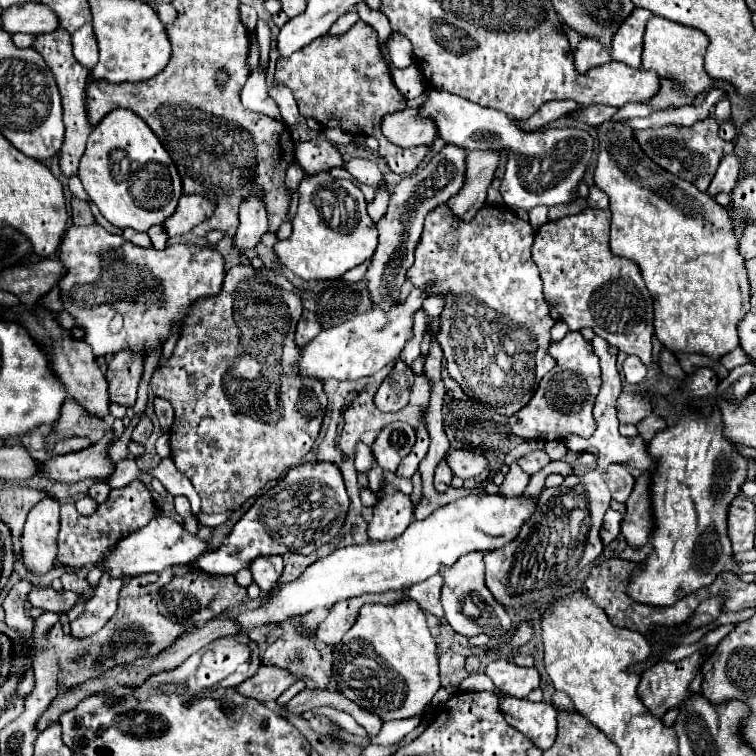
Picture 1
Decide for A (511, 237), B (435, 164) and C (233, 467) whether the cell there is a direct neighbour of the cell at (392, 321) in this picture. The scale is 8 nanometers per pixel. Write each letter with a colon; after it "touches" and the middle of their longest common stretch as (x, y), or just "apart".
A: touches (421, 290)
B: touches (385, 309)
C: touches (301, 373)

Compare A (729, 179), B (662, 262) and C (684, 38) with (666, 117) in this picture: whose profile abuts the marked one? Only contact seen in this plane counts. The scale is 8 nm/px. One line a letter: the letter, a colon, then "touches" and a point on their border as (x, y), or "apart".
A: apart
B: touches (629, 125)
C: touches (674, 107)

